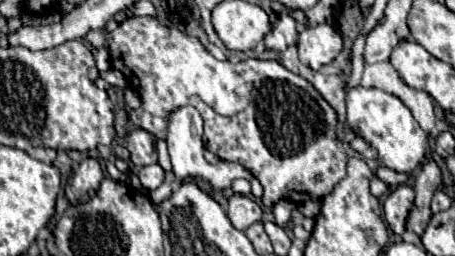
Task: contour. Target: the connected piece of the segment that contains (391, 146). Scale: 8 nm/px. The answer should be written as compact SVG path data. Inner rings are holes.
M354 87L346 95L346 109L348 109L348 129L356 129L360 137L364 137L372 147L378 151L378 159L382 165L400 171L400 173L412 173L420 167L426 147L428 147L428 133L418 125L418 121L412 117L410 109L394 95L382 91L382 89L366 89L366 87Z

